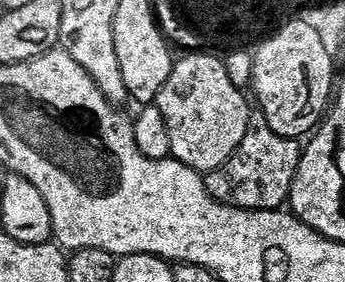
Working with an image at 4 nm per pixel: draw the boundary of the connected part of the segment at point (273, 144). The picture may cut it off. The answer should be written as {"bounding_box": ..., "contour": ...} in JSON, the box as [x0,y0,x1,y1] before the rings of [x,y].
{"bounding_box":[204,113,303,210],"contour":[[[250,113],[247,132],[237,151],[219,168],[204,175],[207,192],[219,204],[240,210],[280,210],[288,203],[291,184],[301,163],[303,146],[298,139],[271,132],[265,115]]]}

